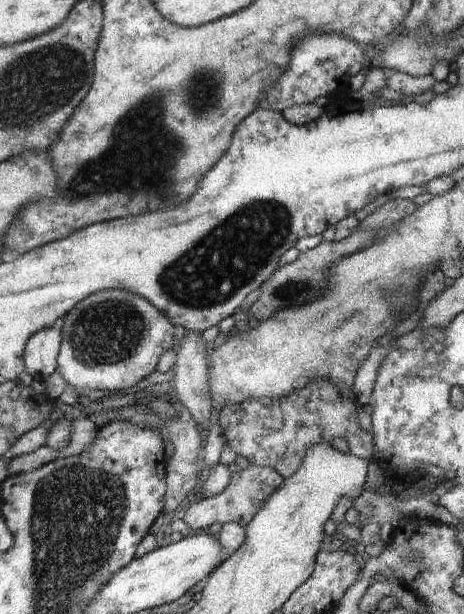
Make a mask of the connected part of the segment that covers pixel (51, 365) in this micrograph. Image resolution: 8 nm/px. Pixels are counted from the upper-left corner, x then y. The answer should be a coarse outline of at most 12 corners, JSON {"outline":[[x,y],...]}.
{"outline":[[60,324],[25,345],[24,368],[44,382],[57,370]]}

